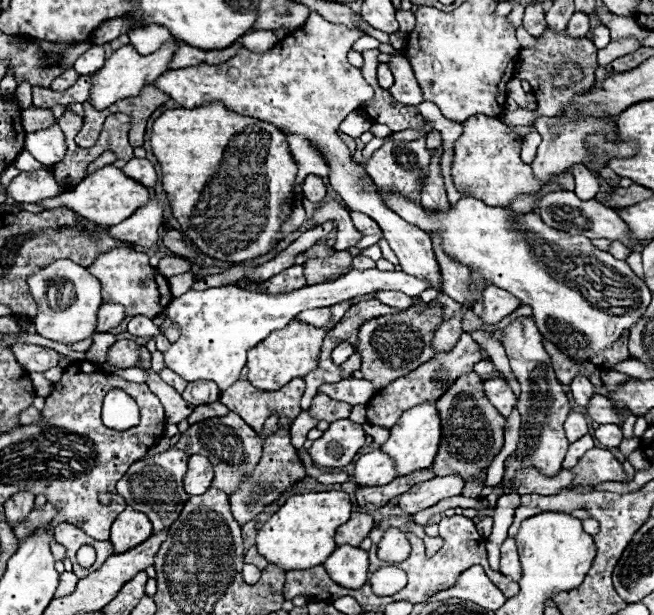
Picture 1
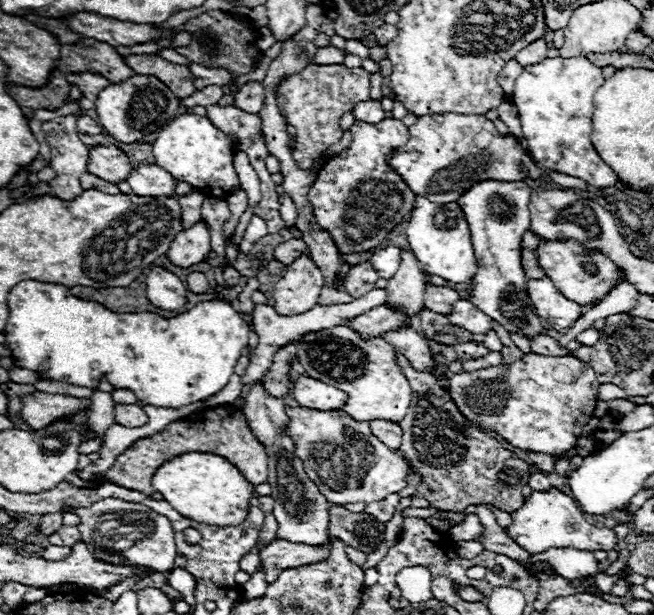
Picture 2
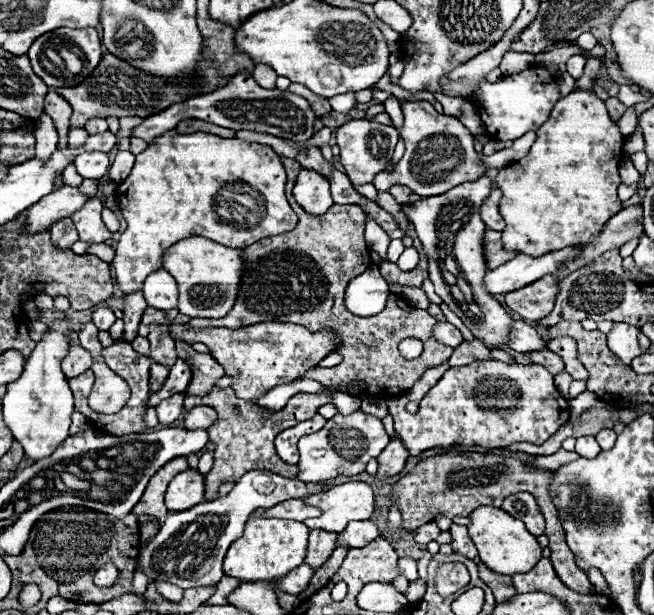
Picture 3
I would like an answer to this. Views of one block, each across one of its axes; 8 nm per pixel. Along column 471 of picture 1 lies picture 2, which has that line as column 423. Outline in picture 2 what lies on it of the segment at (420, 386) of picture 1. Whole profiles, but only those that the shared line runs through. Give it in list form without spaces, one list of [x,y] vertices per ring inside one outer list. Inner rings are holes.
[[[400,328],[400,330],[392,330],[384,334],[386,342],[390,342],[390,346],[394,346],[400,354],[404,354],[408,358],[408,362],[412,364],[414,370],[418,372],[430,372],[436,378],[446,378],[448,366],[444,362],[436,362],[430,346],[428,346],[428,338],[420,336],[416,330],[412,328]]]

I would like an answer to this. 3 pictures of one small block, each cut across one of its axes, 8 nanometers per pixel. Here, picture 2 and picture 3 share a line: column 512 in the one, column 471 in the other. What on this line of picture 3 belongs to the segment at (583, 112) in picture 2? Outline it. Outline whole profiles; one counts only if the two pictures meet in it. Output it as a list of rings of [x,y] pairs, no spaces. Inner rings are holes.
[[[530,68],[518,74],[508,74],[498,82],[480,82],[470,94],[470,102],[478,106],[478,116],[486,126],[488,134],[496,140],[516,140],[526,132],[536,132],[546,122],[560,92],[556,78],[546,68]]]

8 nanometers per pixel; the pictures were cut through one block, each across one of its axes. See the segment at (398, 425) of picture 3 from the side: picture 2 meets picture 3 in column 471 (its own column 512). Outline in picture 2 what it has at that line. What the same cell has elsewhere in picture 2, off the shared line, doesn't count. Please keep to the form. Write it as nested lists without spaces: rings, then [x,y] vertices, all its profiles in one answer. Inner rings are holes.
[[[526,354],[514,364],[500,364],[476,372],[452,374],[444,380],[444,388],[456,400],[460,412],[480,428],[490,428],[508,440],[512,446],[520,450],[532,450],[542,454],[564,454],[566,450],[576,446],[582,428],[594,414],[598,400],[598,378],[596,372],[582,360],[574,356],[540,356]]]

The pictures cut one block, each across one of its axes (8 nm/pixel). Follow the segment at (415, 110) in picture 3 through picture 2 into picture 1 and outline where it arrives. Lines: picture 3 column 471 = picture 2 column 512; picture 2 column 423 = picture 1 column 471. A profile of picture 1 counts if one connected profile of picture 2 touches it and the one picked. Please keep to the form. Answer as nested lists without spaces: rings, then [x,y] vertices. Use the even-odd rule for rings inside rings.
[[[484,114],[470,116],[464,122],[462,136],[454,142],[452,178],[462,196],[472,196],[488,206],[506,206],[518,194],[536,192],[540,182],[534,180],[532,168],[520,160],[522,136],[518,136],[510,126],[498,118]]]

